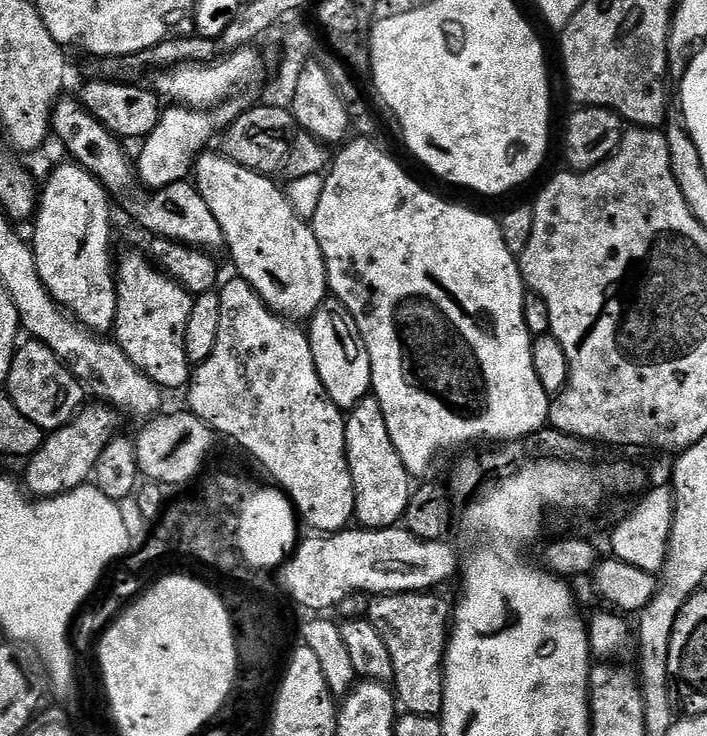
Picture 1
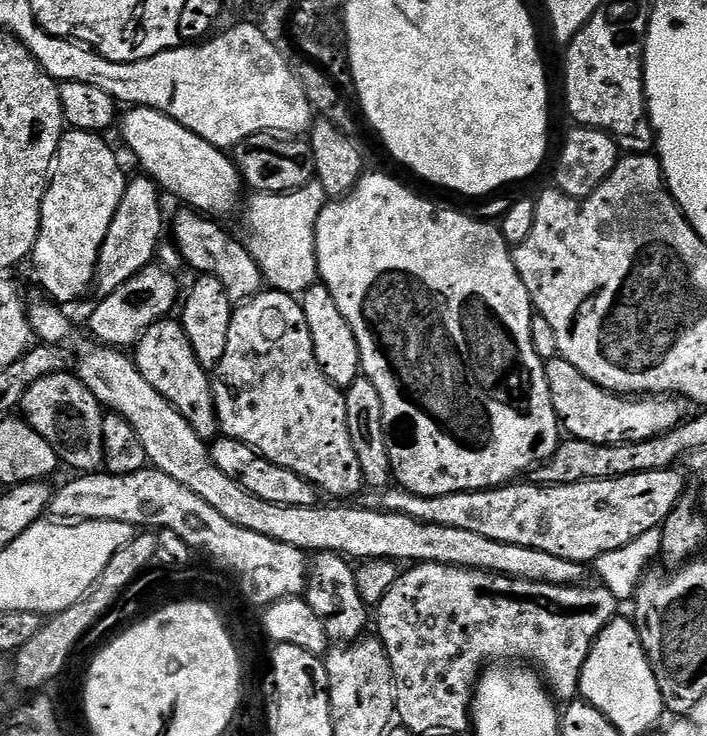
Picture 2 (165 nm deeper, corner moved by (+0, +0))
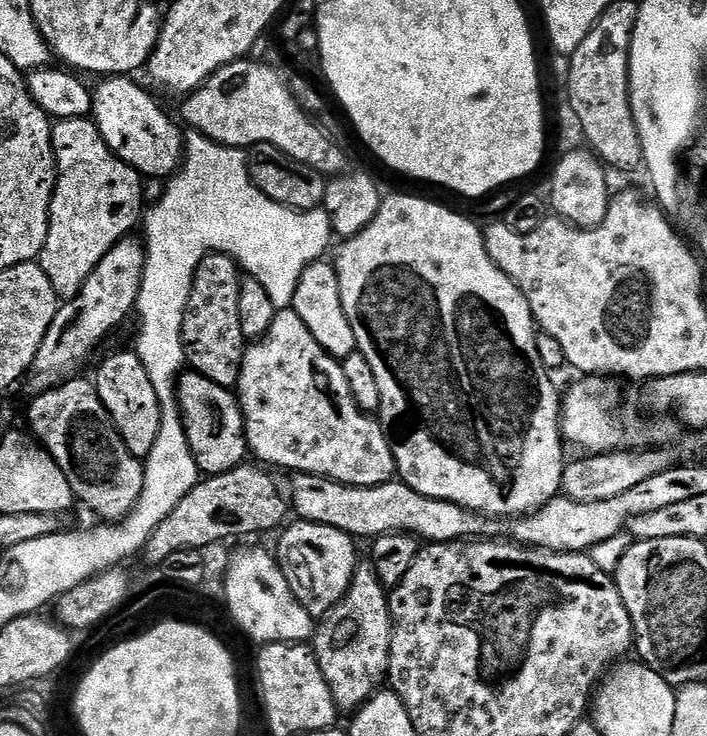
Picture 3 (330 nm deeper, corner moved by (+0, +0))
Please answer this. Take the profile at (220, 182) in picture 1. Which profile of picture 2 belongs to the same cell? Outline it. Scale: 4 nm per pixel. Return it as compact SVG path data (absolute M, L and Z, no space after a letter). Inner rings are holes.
M132 106L125 112L119 128L129 150L144 167L143 175L156 181L167 195L177 196L184 203L181 205L212 218L224 218L220 216L230 215L239 206L242 177L225 149L215 148L206 138L198 138L174 118L153 108Z

